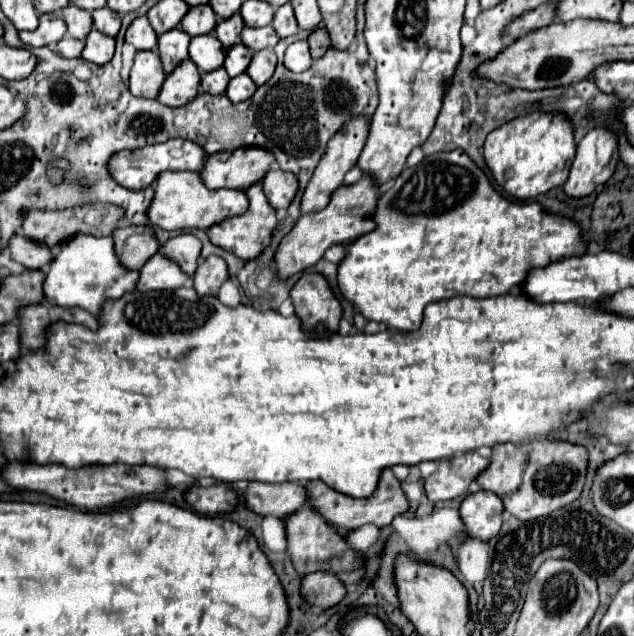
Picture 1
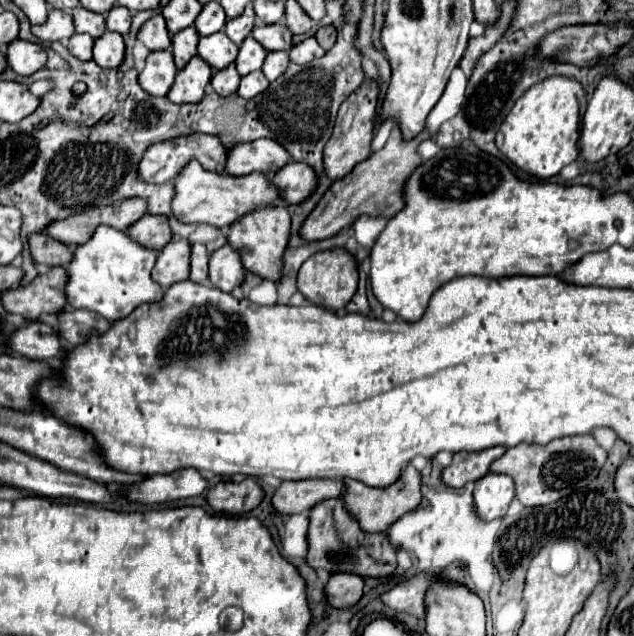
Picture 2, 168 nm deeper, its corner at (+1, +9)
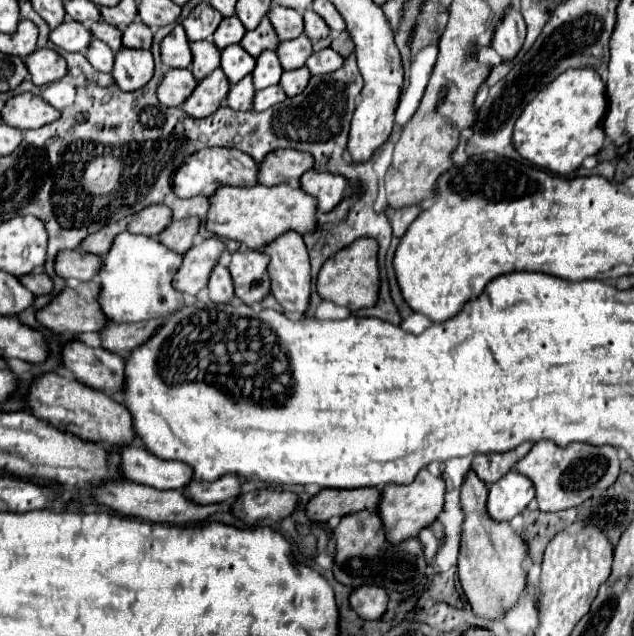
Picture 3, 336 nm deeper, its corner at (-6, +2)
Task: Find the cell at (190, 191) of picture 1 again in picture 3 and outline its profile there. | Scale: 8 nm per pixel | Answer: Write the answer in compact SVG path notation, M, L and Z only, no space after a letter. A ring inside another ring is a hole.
M275 185L275 187L223 187L211 195L211 207L207 215L207 229L217 237L235 239L249 249L263 249L279 235L297 231L299 235L315 233L317 229L317 199L303 193L301 187Z

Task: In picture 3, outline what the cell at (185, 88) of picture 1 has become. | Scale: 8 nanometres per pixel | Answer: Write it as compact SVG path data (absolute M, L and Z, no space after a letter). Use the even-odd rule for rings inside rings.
M215 69L209 77L205 77L191 97L183 103L183 111L191 117L207 117L221 107L221 101L229 93L229 81L221 69Z

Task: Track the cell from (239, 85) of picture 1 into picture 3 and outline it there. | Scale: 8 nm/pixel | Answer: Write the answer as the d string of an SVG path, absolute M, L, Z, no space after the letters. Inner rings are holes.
M273 85L273 87L267 87L267 89L263 89L263 91L257 91L253 109L255 109L255 111L265 111L265 109L269 109L269 107L273 107L273 105L285 101L285 99L287 99L287 95L285 95L285 91L281 89L281 85Z

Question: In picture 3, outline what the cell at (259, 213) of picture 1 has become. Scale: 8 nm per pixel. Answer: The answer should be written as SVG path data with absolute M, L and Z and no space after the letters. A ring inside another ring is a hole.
M285 233L283 237L279 237L279 241L275 241L275 245L267 245L267 249L263 251L267 251L267 255L271 257L271 289L283 311L305 313L311 301L311 265L303 237L299 237L299 233Z

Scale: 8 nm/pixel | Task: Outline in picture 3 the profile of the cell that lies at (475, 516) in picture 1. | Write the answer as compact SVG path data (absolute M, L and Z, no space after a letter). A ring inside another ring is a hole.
M511 469L505 477L489 487L487 511L495 521L511 521L535 497L535 487L529 477Z

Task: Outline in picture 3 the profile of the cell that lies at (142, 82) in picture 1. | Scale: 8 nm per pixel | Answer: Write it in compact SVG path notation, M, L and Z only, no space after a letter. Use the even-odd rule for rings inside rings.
M171 69L157 89L157 97L165 107L179 107L197 87L197 81L189 69Z

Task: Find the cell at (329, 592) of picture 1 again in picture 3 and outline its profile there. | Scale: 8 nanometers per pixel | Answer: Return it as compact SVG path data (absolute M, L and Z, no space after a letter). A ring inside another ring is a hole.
M371 585L371 587L359 587L351 593L349 597L351 607L357 611L359 617L363 619L379 619L387 611L387 589L381 585Z

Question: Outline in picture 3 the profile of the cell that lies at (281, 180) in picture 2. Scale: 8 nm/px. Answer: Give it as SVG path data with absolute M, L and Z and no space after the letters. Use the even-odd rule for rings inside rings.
M307 171L301 177L301 189L305 193L311 193L313 197L317 197L319 211L323 211L323 213L333 211L345 199L345 189L347 187L351 187L351 183L343 175Z

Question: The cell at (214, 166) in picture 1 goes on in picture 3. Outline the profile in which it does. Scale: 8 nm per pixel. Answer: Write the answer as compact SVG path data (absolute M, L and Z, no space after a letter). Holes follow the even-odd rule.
M279 149L269 153L259 169L259 183L265 187L275 187L279 183L299 181L299 177L313 169L313 155L295 149Z

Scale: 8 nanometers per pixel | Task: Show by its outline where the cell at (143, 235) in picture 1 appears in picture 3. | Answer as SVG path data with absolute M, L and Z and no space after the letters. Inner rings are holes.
M187 217L181 221L173 221L161 233L161 243L165 243L169 249L177 253L187 253L193 247L193 239L199 231L199 225L201 225L199 217Z

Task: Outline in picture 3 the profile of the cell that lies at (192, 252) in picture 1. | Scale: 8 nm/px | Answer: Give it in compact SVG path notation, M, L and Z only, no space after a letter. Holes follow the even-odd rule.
M215 265L207 287L209 287L209 297L211 297L211 301L215 301L215 303L231 303L233 297L235 297L231 273L229 273L229 269L223 267L223 265Z

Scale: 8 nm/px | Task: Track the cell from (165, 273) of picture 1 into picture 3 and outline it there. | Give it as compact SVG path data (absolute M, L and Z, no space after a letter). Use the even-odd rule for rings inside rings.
M217 237L203 239L195 247L191 247L183 257L181 269L175 275L175 281L173 281L175 289L195 297L207 285L209 275L225 249L227 249L225 243Z

